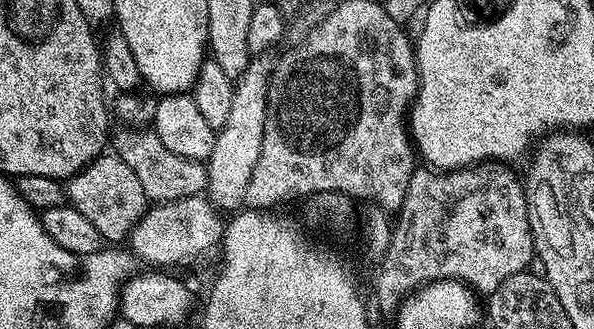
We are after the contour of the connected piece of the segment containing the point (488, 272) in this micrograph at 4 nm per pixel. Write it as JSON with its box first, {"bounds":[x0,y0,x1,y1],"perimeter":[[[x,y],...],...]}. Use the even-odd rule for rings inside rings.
{"bounds":[377,165,535,313],"perimeter":[[[477,165],[460,173],[424,170],[417,169],[413,172],[407,197],[403,197],[403,205],[396,212],[391,227],[389,248],[382,258],[385,260],[377,271],[377,303],[389,313],[396,312],[414,291],[442,281],[463,283],[474,292],[489,297],[513,275],[524,272],[535,259],[527,201],[523,197],[522,182],[518,178],[516,180],[505,172],[508,170],[493,165]]]}

